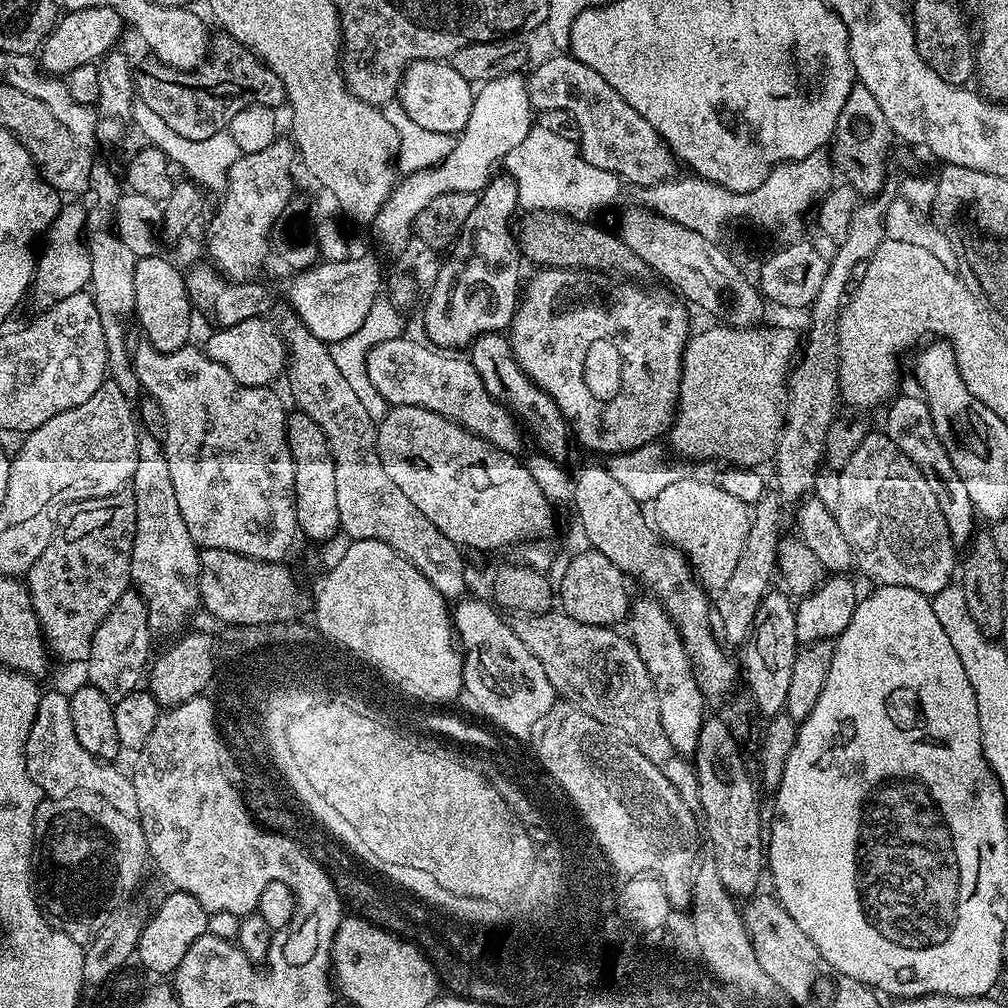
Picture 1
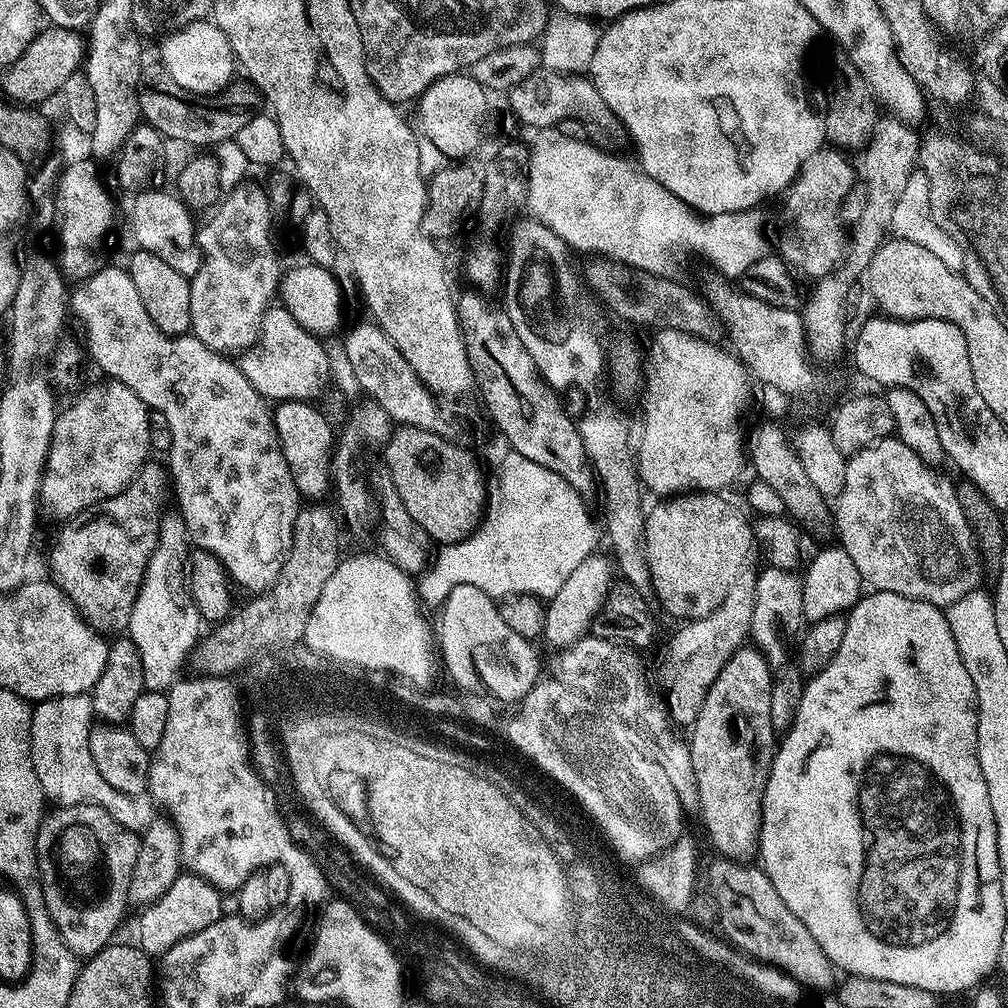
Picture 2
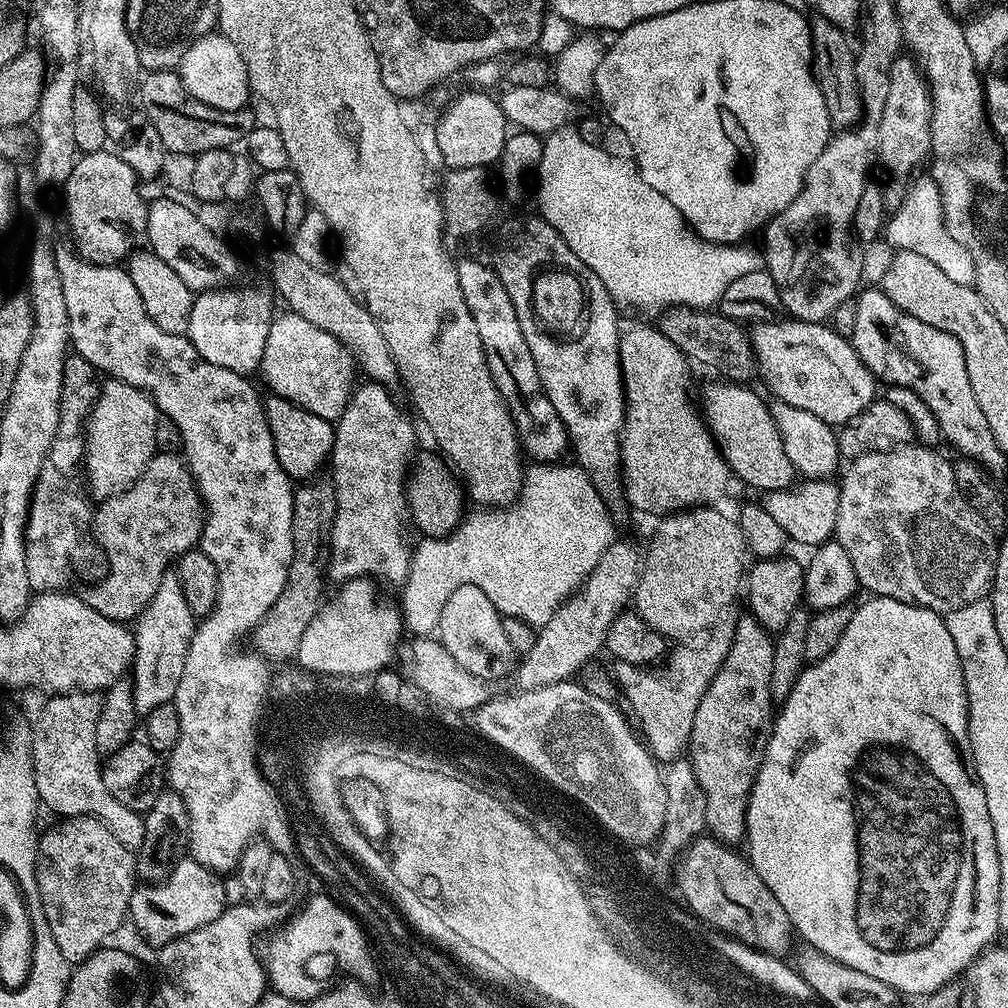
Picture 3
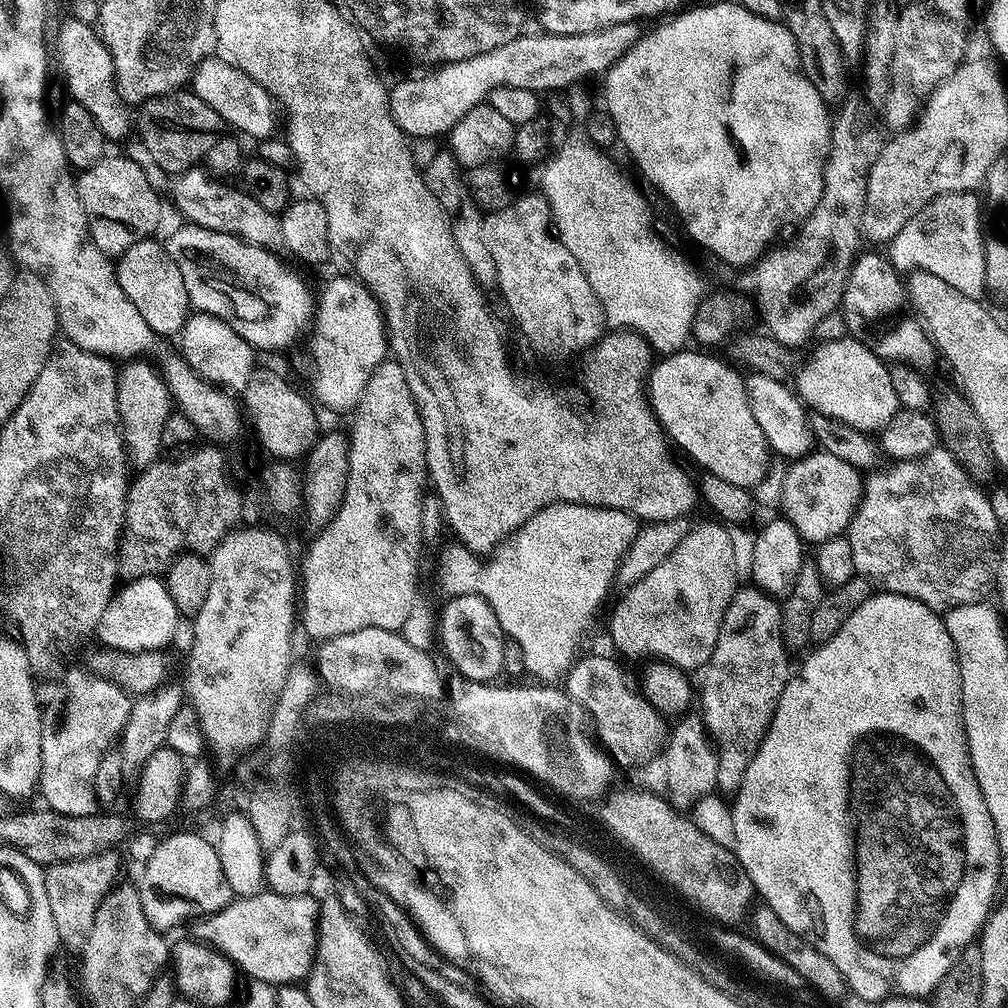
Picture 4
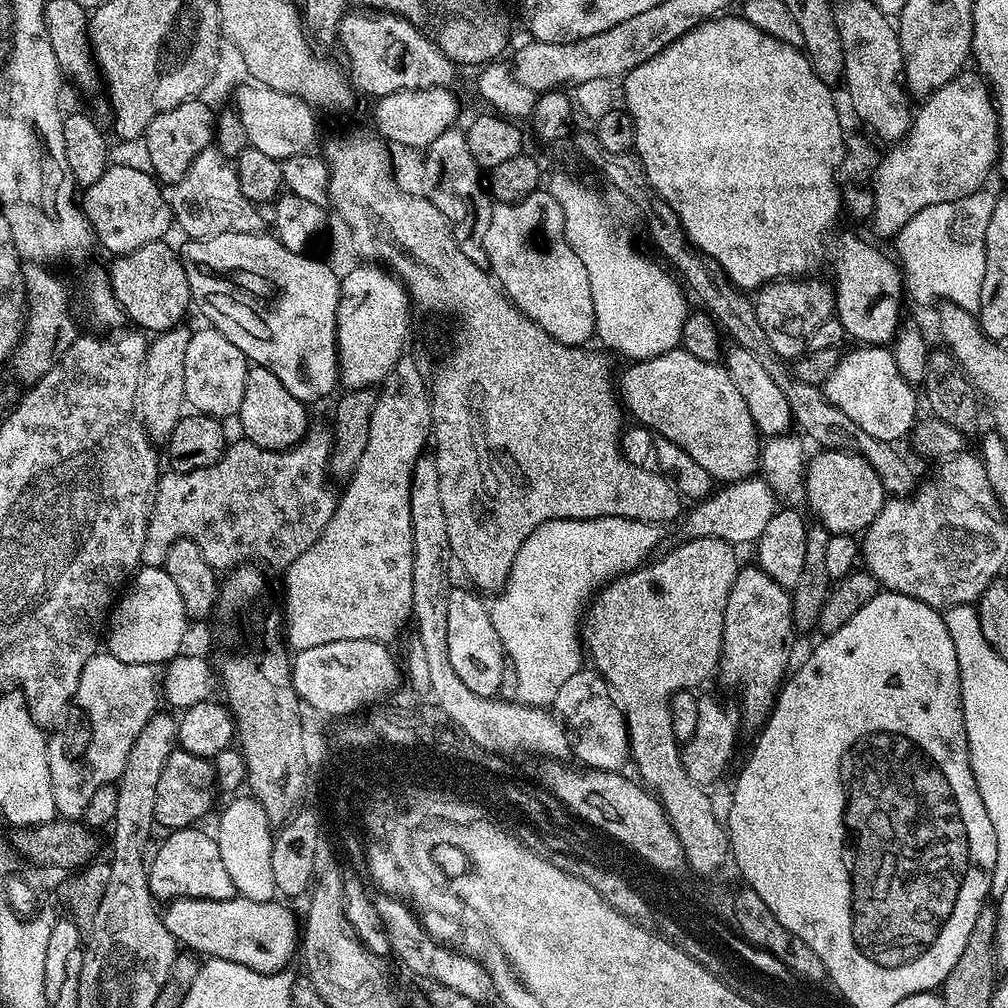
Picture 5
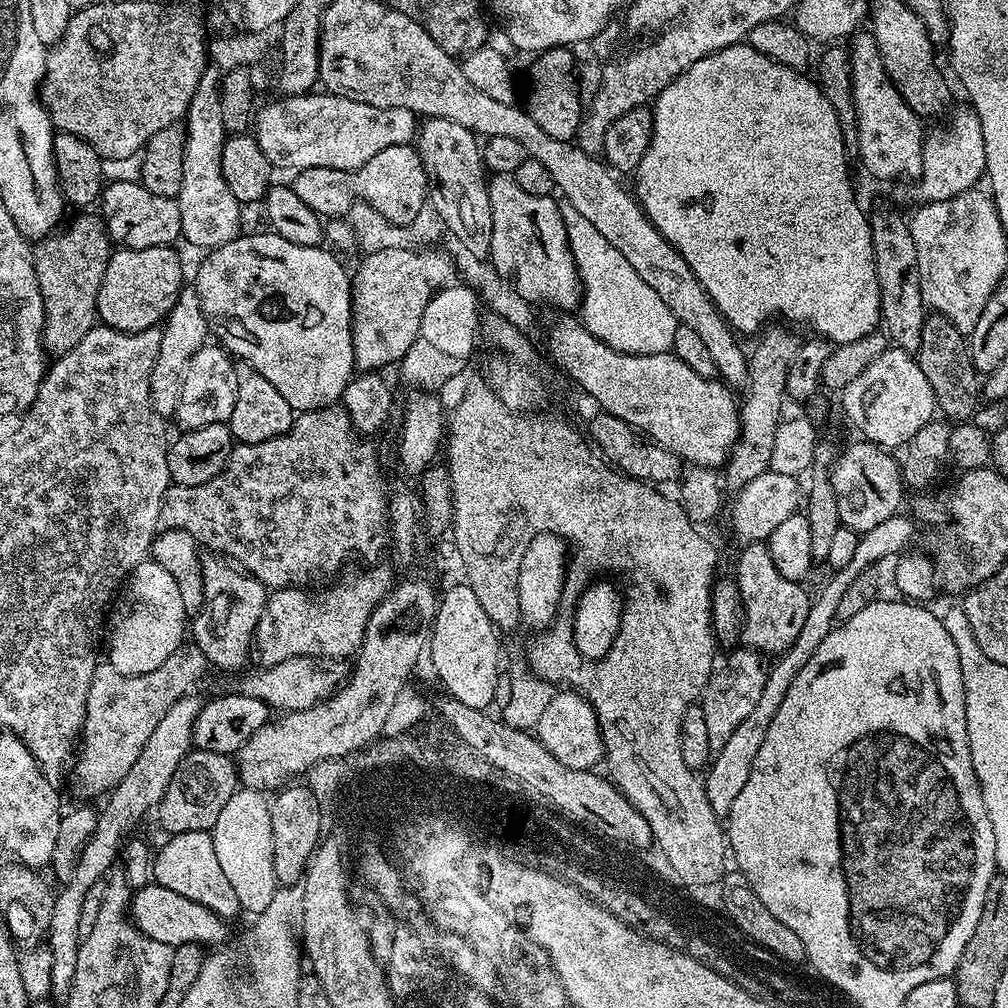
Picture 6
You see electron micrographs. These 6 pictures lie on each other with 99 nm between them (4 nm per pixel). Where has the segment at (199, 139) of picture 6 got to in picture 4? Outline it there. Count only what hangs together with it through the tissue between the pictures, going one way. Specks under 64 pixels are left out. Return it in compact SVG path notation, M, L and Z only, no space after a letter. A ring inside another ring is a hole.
M200 166L189 168L177 180L180 181L172 188L172 200L176 203L177 210L184 215L183 219L187 223L237 236L248 244L265 248L275 254L281 251L280 216L263 208L251 194L239 187L231 188L228 185L231 183L213 178Z

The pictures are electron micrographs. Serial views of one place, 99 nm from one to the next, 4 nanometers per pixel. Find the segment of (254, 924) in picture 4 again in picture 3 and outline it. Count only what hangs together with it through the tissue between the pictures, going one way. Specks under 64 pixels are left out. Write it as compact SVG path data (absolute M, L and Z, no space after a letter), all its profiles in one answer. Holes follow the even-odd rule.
M323 895L310 897L308 905L292 921L289 919L275 933L277 936L268 944L268 960L266 956L267 979L270 981L271 987L277 992L286 994L286 998L298 998L305 1002L318 999L321 994L333 987L334 981L337 979L337 977L335 978L336 972L345 972L348 975L345 977L355 978L360 982L371 981L371 976L376 972L376 964L372 961L372 958L374 959L373 953L368 953L370 940L360 920L347 908L341 908L332 899L331 895Z

